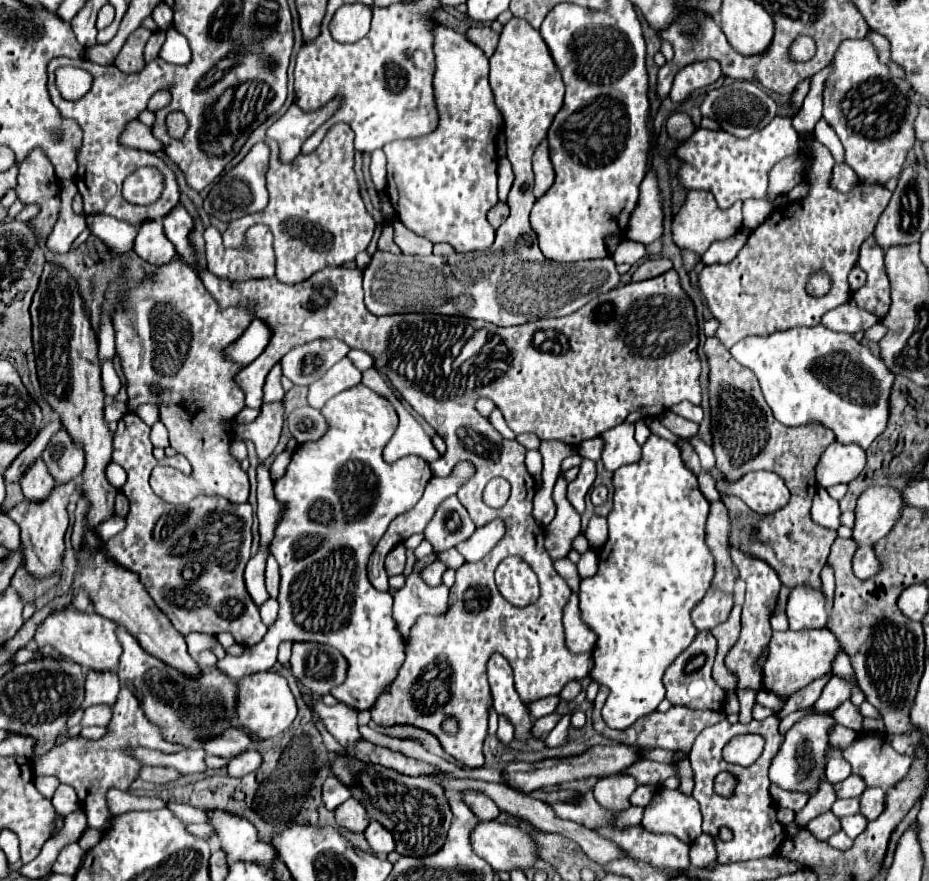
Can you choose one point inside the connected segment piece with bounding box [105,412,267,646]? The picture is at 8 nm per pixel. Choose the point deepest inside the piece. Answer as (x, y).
(168, 546)

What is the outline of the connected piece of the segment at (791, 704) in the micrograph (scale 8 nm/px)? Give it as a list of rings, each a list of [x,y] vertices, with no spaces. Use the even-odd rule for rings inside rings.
[[[827,674],[827,678],[817,678],[815,682],[807,684],[803,690],[797,690],[793,696],[789,696],[789,700],[787,700],[787,704],[783,706],[783,710],[779,712],[779,716],[783,718],[783,716],[787,716],[787,714],[793,712],[793,710],[801,710],[801,708],[813,706],[813,704],[817,702],[817,698],[821,696],[821,690],[823,690],[823,686],[829,682],[829,678],[831,678],[831,674]]]

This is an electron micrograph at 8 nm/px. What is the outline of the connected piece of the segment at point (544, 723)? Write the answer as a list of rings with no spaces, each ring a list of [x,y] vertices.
[[[551,713],[538,719],[531,730],[532,737],[544,741],[560,719],[561,716],[558,713]]]

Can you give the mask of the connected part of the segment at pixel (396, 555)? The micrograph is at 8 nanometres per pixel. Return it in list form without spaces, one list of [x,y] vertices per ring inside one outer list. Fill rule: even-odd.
[[[399,544],[389,552],[389,556],[385,560],[385,570],[389,576],[393,576],[393,574],[401,574],[403,566],[405,566],[405,546]]]

